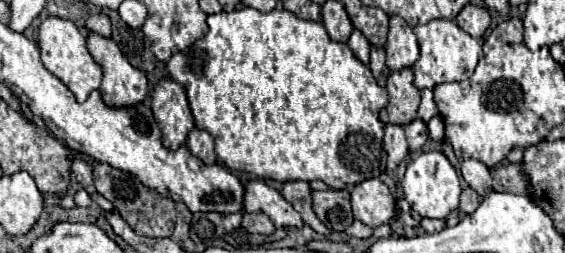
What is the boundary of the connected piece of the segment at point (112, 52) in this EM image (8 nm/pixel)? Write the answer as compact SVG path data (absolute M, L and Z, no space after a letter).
M88 34L86 36L88 42L88 50L94 58L94 62L102 68L102 86L100 86L100 94L106 106L112 108L130 108L130 106L138 106L146 96L148 96L148 80L144 76L144 72L136 70L120 52L120 48L116 46L116 42L96 36L96 34Z

